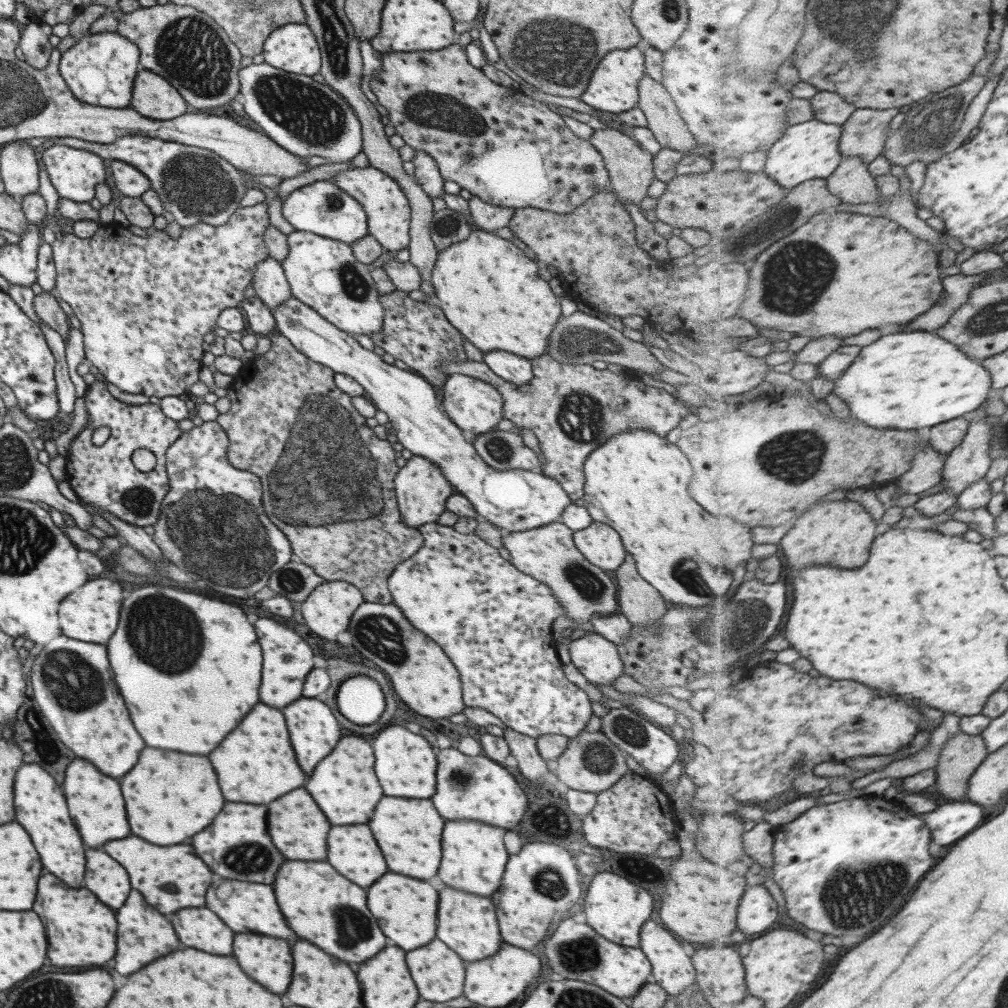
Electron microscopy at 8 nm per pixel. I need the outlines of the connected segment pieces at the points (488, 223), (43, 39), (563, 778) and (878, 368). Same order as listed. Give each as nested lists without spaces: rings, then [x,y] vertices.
[[[471,196],[468,199],[469,219],[472,223],[475,223],[477,230],[483,230],[494,234],[497,228],[503,228],[508,226],[509,219],[514,213],[514,209],[511,207],[495,206],[486,202],[483,202],[476,196]]]
[[[31,21],[20,27],[18,48],[23,53],[24,62],[35,70],[47,67],[52,52],[47,40],[49,35],[51,35],[51,26],[45,23]]]
[[[581,730],[569,739],[565,750],[556,759],[555,774],[559,782],[565,784],[569,789],[598,793],[613,786],[627,772],[625,758],[626,754],[600,730],[595,732]]]
[[[895,332],[862,348],[857,360],[847,368],[845,374],[833,381],[831,392],[844,399],[852,416],[874,428],[919,429],[927,432],[948,420],[958,419],[960,416],[970,417],[985,404],[993,388],[991,373],[981,361],[969,356],[958,345],[945,340],[936,332]]]

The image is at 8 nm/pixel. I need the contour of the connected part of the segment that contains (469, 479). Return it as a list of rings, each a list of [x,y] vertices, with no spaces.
[[[291,295],[285,302],[279,303],[277,308],[270,310],[278,334],[283,335],[299,352],[309,360],[330,368],[334,373],[351,377],[359,383],[364,395],[377,410],[384,412],[391,423],[392,433],[398,442],[413,455],[422,456],[440,468],[445,479],[455,492],[464,496],[472,507],[478,520],[484,520],[499,528],[502,532],[521,532],[532,528],[543,527],[558,521],[563,509],[571,502],[560,484],[551,477],[543,476],[541,471],[529,470],[495,470],[487,466],[475,452],[474,446],[465,441],[466,435],[457,428],[451,419],[439,410],[437,396],[431,385],[422,376],[410,370],[402,370],[395,365],[389,365],[373,351],[365,350],[353,336],[339,330],[334,324],[319,317],[317,312],[305,306],[300,300]]]

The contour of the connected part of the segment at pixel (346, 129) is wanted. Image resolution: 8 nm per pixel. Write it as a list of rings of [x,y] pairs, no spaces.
[[[265,62],[239,68],[237,76],[243,113],[261,128],[263,134],[287,152],[305,160],[309,156],[321,156],[327,160],[326,164],[335,164],[345,162],[362,151],[359,121],[349,104],[329,85],[317,84],[310,77],[272,68]]]

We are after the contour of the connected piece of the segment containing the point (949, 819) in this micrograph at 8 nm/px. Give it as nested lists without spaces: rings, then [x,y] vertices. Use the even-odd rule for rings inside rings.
[[[951,802],[945,806],[937,806],[928,814],[921,813],[921,816],[927,824],[931,824],[935,842],[943,846],[953,844],[959,838],[971,834],[985,820],[983,808],[973,802]]]

